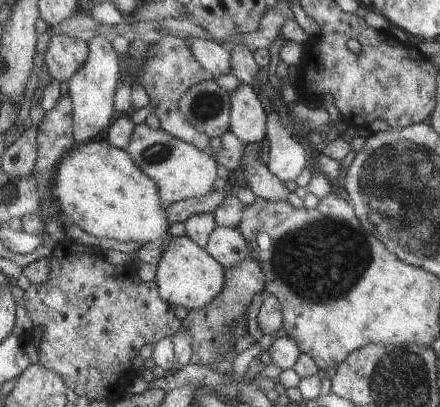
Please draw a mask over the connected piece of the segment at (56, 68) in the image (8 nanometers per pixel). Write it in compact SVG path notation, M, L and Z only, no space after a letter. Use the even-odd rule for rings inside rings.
M56 35L46 52L45 64L49 67L51 78L63 83L70 81L85 66L89 56L90 48L86 41Z

